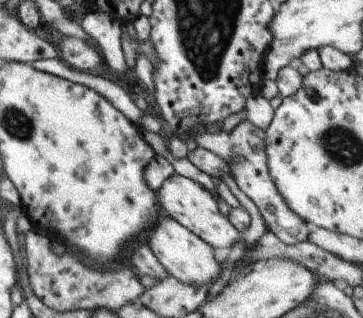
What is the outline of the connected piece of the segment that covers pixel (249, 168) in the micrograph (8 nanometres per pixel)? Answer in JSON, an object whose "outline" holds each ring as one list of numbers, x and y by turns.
{"outline":[[248,119,238,123,230,132,214,131,213,133,194,134,196,147,202,147,229,163,234,182,238,188,254,203,266,228,284,244,291,245,306,241,311,226,289,209,281,199,267,167,264,130,254,126]]}

